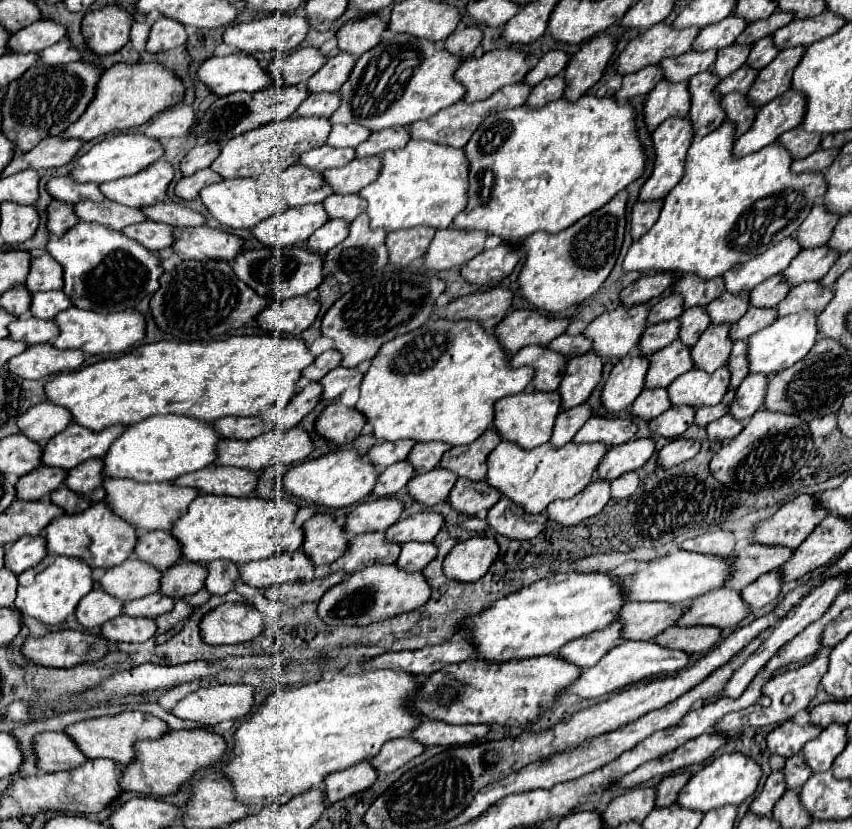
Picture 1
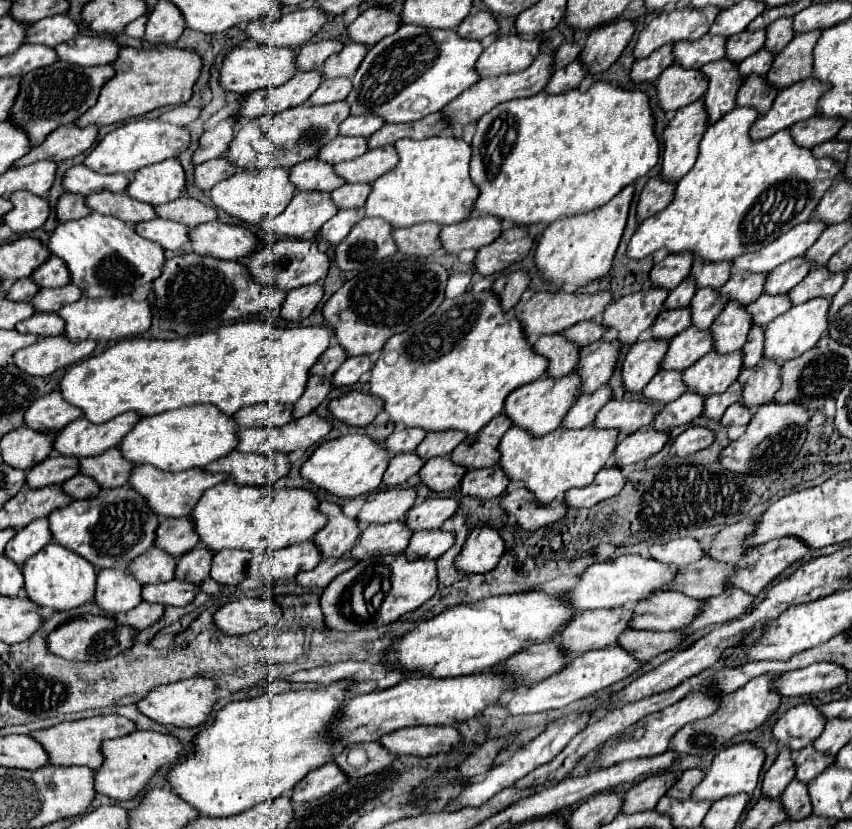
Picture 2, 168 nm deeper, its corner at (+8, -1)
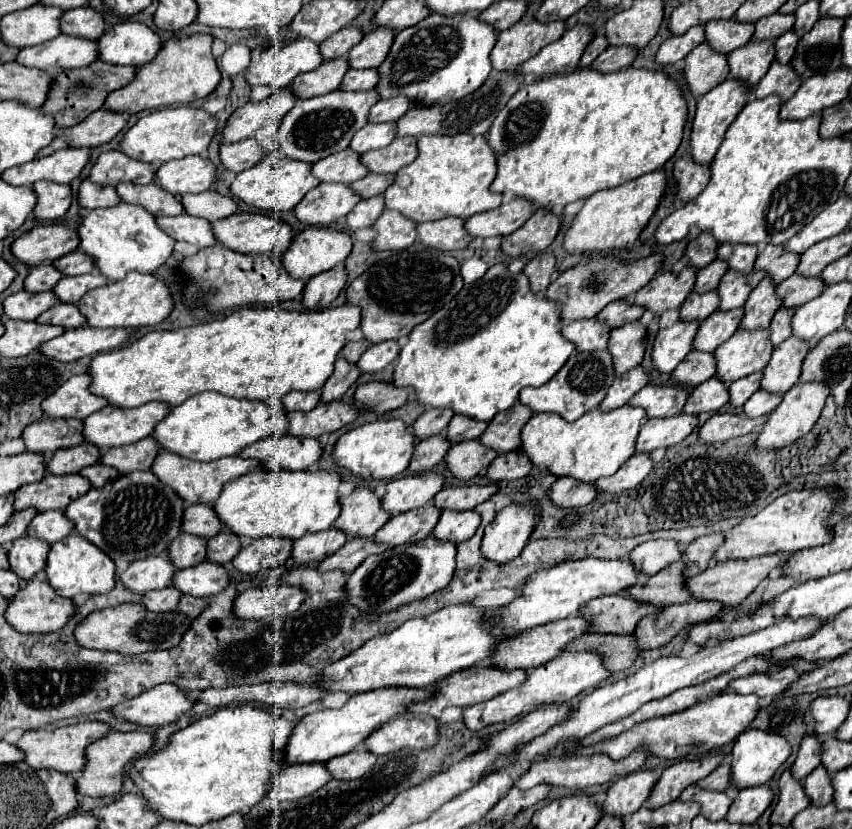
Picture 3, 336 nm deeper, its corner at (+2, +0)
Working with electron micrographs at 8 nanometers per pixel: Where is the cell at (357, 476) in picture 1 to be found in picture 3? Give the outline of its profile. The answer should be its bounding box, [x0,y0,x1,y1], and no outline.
[335,418,419,480]

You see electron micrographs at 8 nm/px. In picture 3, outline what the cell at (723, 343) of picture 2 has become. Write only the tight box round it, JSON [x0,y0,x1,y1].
[741,278,781,330]

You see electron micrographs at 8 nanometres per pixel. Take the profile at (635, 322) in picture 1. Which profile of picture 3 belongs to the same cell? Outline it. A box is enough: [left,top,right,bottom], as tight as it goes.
[635,264,697,314]

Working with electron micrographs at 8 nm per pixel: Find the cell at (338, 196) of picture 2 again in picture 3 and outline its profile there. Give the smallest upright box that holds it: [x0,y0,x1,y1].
[351,172,395,198]

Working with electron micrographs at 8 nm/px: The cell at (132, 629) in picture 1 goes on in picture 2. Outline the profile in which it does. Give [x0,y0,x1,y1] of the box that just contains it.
[115,603,163,631]

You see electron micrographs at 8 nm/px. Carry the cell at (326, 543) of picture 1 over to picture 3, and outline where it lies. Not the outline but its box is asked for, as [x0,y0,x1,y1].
[335,486,389,536]

